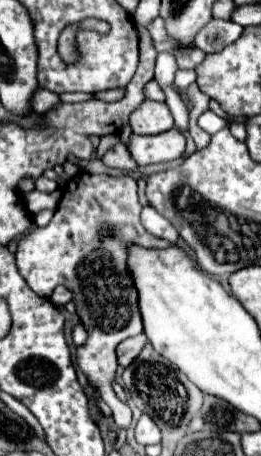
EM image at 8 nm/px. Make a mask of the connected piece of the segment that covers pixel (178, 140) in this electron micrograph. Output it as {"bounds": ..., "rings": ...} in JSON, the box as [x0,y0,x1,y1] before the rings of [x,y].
{"bounds":[131,130,187,166],"rings":[[[167,130],[155,136],[131,136],[131,156],[137,160],[139,166],[157,164],[157,162],[171,162],[185,152],[187,138],[179,130]]]}

